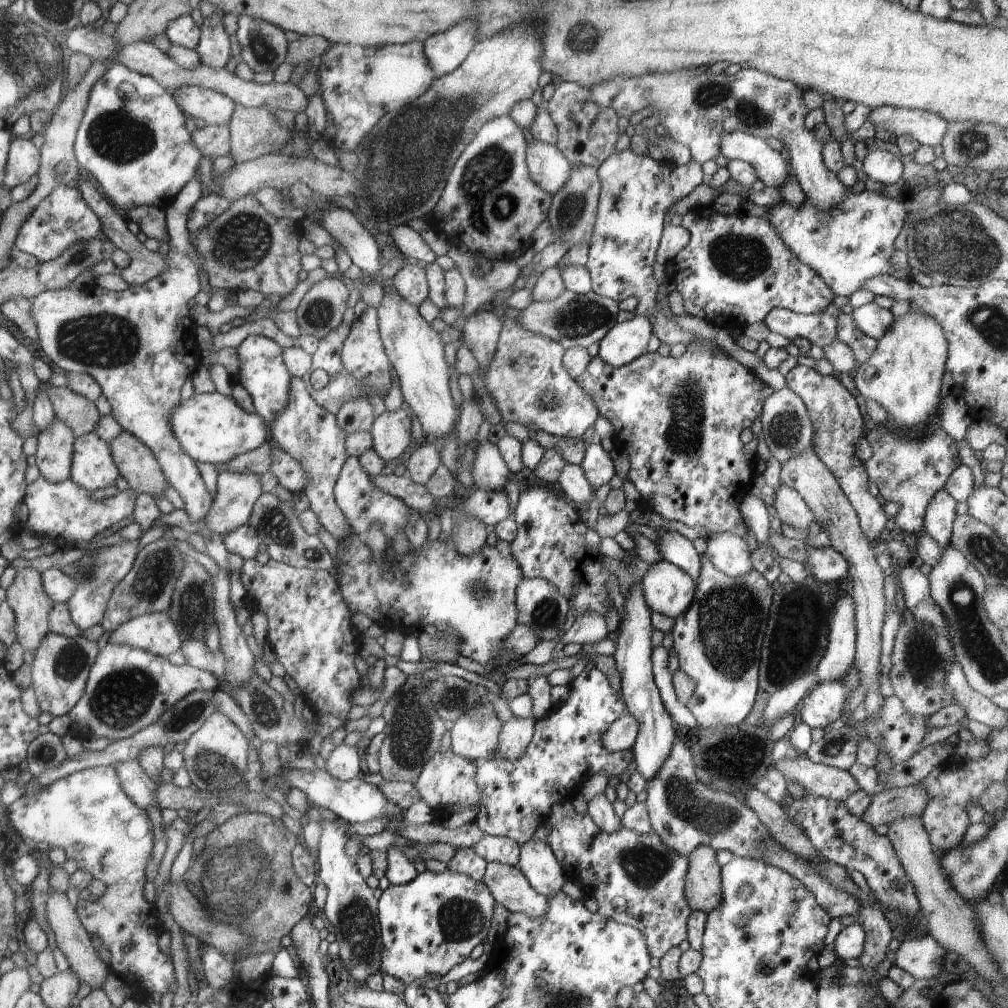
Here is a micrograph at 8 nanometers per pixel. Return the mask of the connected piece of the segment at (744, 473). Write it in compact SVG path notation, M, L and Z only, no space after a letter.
M692 341L687 344L686 352L682 356L674 358L672 355L662 357L658 352L646 352L638 358L632 360L628 364L621 367L613 367L606 364L598 355L591 358L588 366L575 378L576 382L592 397L596 404L599 414L608 418L615 428L614 439L624 443L624 450L628 454L630 460L630 469L627 479L634 484L640 493L640 500L644 502L644 506L648 504L648 508L652 512L656 512L658 516L666 518L669 521L676 521L689 527L701 526L707 532L707 538L716 533L730 531L744 538L746 523L742 518L739 506L746 494L748 494L749 486L756 476L755 464L758 460L757 454L744 454L740 433L744 428L749 428L760 416L764 401L769 394L775 390L762 381L752 370L738 363L734 357L731 357L724 351L713 351L710 345L702 341Z

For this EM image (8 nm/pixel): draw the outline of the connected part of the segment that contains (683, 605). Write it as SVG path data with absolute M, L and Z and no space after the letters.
M661 559L649 566L641 580L641 585L643 597L651 612L659 612L674 620L679 614L686 612L687 606L690 606L697 582L685 570Z

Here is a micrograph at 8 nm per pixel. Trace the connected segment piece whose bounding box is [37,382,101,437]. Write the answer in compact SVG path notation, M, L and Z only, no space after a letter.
M40 382L38 391L46 391L55 416L70 426L76 437L92 433L98 426L101 416L91 400L72 392L66 386L55 387L49 382Z

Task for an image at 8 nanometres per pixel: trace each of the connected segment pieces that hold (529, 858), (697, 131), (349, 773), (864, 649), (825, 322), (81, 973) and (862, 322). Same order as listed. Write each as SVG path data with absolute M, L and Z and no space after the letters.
M527 840L521 846L517 867L528 879L530 886L546 898L560 892L567 881L565 870L546 841Z
M693 68L680 69L671 73L646 73L637 77L616 77L609 81L594 85L591 90L591 99L600 106L610 107L615 113L630 118L635 112L652 106L653 113L660 112L660 123L669 132L669 136L677 142L686 144L691 150L691 158L701 165L707 160L715 159L720 155L720 145L724 134L732 131L744 131L745 133L762 137L778 138L786 144L786 152L790 156L789 162L791 170L795 174L795 179L803 188L804 194L822 210L830 210L852 191L837 178L837 173L830 172L823 163L823 143L821 143L814 133L810 132L804 125L807 115L807 108L804 105L804 91L798 85L790 81L783 81L779 78L761 73L756 69L740 69L734 75L718 75L709 71L693 72Z
M342 743L328 755L325 771L341 781L360 778L360 754L355 746Z
M812 448L801 452L781 466L781 480L791 486L813 512L816 522L821 523L822 530L828 532L831 545L846 559L852 576L852 595L855 602L855 625L857 630L855 662L861 672L861 684L869 690L864 700L868 719L875 717L885 698L880 694L880 678L885 672L881 666L881 632L887 613L886 596L884 596L884 577L887 574L877 563L877 551L870 545L869 538L862 532L858 515L848 498L840 488L835 476L815 455Z
M833 305L811 315L776 307L770 309L763 321L772 333L781 334L790 341L795 338L807 338L812 345L823 348L837 338L838 316L838 309Z
M50 891L47 899L47 922L54 931L57 947L62 950L66 956L70 970L82 980L84 984L88 984L91 990L100 989L110 973L109 965L102 962L98 957L97 948L94 948L89 932L80 922L75 905L68 900L65 894Z
M873 302L854 308L850 315L856 322L857 329L876 340L895 319L890 309L883 309Z

